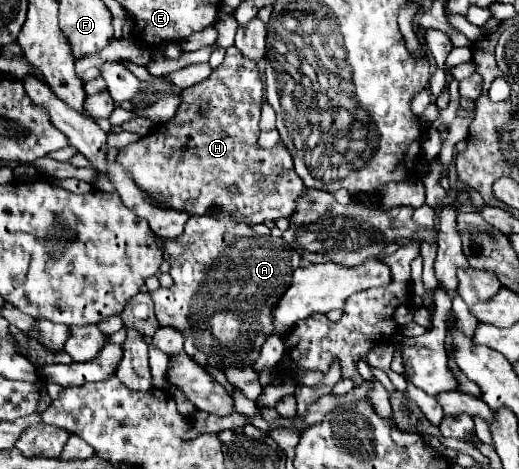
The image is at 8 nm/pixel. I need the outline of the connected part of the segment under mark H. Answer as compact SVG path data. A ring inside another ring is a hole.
M229 47L225 61L211 77L185 89L181 97L183 103L177 115L167 121L167 131L153 131L119 151L117 163L133 173L135 183L155 201L189 215L229 217L247 225L291 217L297 199L309 189L295 175L283 143L277 143L273 151L257 143L263 103L257 65L245 59L237 47Z

